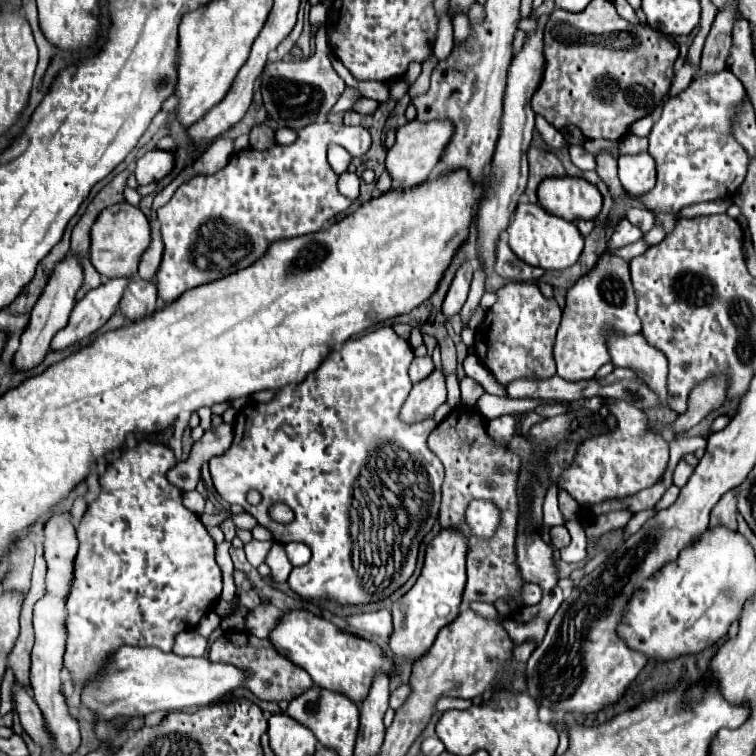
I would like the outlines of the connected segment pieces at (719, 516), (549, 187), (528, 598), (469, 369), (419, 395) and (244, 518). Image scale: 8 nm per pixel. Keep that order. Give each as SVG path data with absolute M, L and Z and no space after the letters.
M728 491L718 501L718 505L712 509L710 529L718 527L718 525L724 525L730 531L736 531L736 495L734 495L734 491Z
M546 177L538 187L538 203L548 213L568 221L596 219L602 209L602 195L596 185L582 177Z
M526 583L522 587L522 601L525 605L535 605L542 598L542 590L539 585L534 583Z
M468 355L468 357L466 357L466 361L464 361L464 371L466 371L466 375L474 377L476 381L480 381L488 393L506 395L506 389L504 389L500 383L496 383L496 379L492 377L492 373L482 365L482 361L480 361L476 355Z
M434 371L428 379L412 387L406 403L402 405L400 419L408 425L430 419L444 401L446 401L446 381L442 371Z
M242 511L242 513L228 513L228 515L232 517L232 521L234 521L234 525L236 525L236 527L252 529L252 527L256 527L256 525L258 525L258 521L256 521L256 519L252 519L252 515L248 515L246 511Z

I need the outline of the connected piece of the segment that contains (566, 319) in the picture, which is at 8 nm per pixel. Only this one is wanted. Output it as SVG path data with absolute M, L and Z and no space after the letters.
M600 255L596 267L580 277L566 293L566 307L554 345L554 359L562 379L592 379L604 363L611 361L606 345L608 327L616 327L616 331L622 333L638 333L642 323L636 315L636 297L630 283L628 263L614 255Z

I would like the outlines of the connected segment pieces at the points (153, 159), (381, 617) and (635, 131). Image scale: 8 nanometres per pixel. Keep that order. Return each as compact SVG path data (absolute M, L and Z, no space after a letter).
M154 149L146 153L144 157L138 159L138 165L134 171L138 185L150 185L154 181L160 181L172 171L172 165L174 165L174 155L168 151Z
M388 609L350 615L346 617L346 623L358 631L366 631L376 637L388 637L392 633L392 617Z
M646 116L636 121L630 128L630 133L639 137L645 137L649 135L653 126L651 116Z

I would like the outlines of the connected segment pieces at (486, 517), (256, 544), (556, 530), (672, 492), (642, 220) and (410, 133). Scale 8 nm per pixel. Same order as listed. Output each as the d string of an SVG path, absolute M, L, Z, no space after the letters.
M474 499L466 509L466 523L480 539L490 539L500 525L500 509L488 499Z
M252 539L250 543L244 545L244 551L246 551L248 561L250 561L254 567L258 567L260 563L264 563L270 547L272 547L270 541L256 541L256 539Z
M564 525L552 527L552 529L550 529L550 541L552 541L552 545L554 545L556 549L564 549L564 547L570 543L570 533L568 533L568 529L566 529Z
M672 485L662 496L662 499L656 504L656 510L662 510L668 508L672 505L678 498L680 493L680 488Z
M630 207L626 213L626 219L630 223L634 223L636 227L640 227L644 233L648 233L654 227L654 215L648 209L640 209L640 207Z
M410 121L404 127L396 131L396 143L388 149L386 157L386 171L390 173L394 185L400 185L402 189L412 189L428 179L432 169L436 167L444 147L450 141L454 127L448 121L430 121L430 123L420 123L420 121Z

